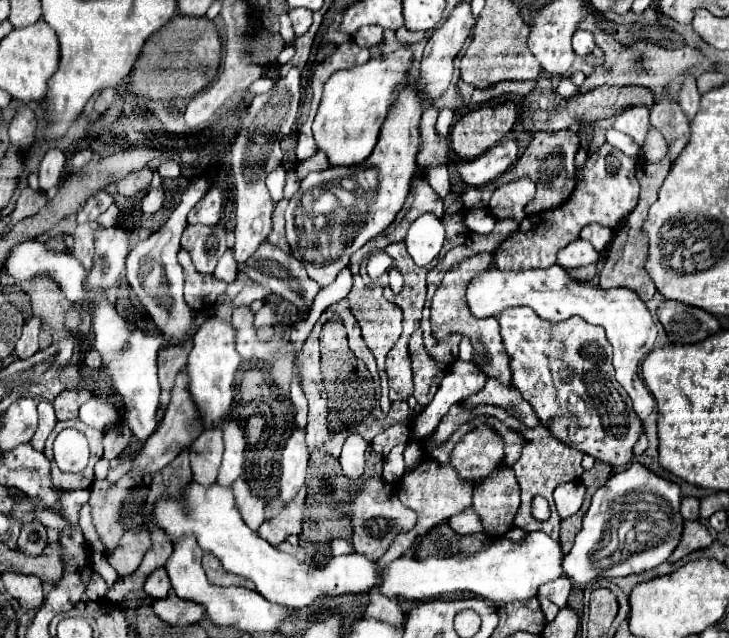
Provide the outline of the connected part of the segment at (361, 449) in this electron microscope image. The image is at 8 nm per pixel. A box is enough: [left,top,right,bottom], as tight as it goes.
[340,435,368,481]

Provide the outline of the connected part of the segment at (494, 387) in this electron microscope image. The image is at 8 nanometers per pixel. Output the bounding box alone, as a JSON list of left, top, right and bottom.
[462,379,538,427]

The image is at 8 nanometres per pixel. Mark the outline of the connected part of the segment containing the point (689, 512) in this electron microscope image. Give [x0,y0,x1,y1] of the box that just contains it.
[680,497,698,519]

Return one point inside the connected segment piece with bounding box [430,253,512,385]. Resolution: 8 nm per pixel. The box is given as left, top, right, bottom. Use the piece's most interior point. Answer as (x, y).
(450, 314)

